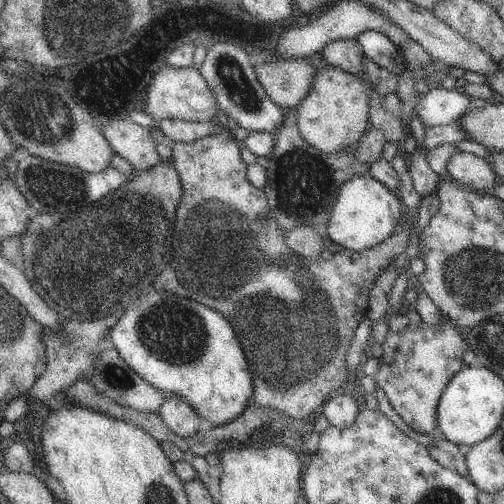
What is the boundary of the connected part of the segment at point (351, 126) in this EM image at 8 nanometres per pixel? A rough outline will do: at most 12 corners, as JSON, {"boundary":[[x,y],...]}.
{"boundary":[[327,64],[297,107],[300,136],[340,154],[368,131],[370,86]]}

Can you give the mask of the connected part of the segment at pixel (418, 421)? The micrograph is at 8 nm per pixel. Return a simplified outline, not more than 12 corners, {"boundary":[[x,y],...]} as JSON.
{"boundary":[[414,308],[388,326],[374,376],[396,414],[435,434],[467,340]]}

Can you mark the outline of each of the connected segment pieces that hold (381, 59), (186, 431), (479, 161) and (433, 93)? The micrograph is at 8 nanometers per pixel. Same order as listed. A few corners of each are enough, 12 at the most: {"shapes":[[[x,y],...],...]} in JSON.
{"shapes":[[[367,30],[356,39],[365,61],[397,76],[408,70],[384,33]],[[178,396],[158,413],[164,426],[182,438],[200,430],[198,414]],[[470,152],[452,154],[449,178],[465,190],[491,193],[498,176]],[[459,87],[426,92],[417,114],[426,127],[450,124],[474,101]]]}

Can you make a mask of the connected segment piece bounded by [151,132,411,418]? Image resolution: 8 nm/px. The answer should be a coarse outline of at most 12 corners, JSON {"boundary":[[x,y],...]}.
{"boundary":[[228,132],[171,145],[182,196],[151,289],[228,318],[256,406],[346,382],[411,227],[286,246]]}

